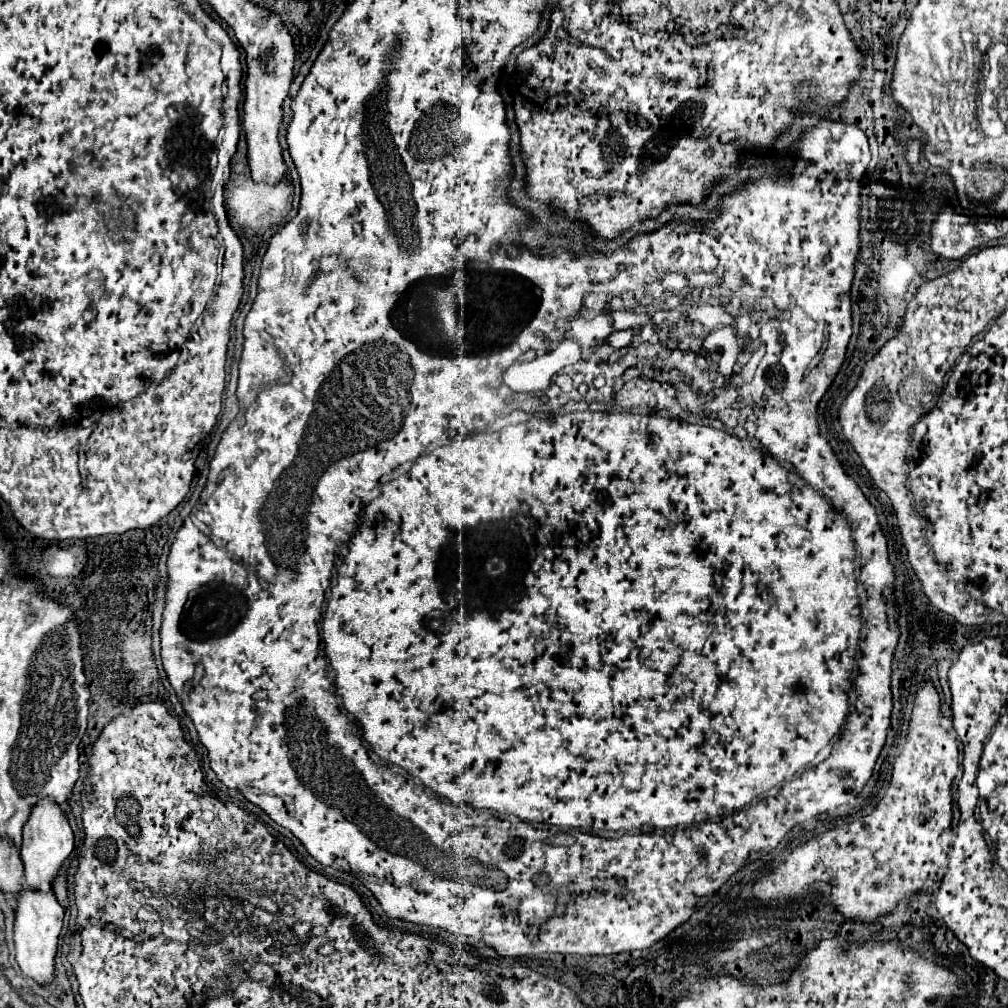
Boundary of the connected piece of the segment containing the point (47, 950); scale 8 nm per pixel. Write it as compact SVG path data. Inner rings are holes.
M23 890L19 894L19 906L17 906L17 914L15 914L15 952L17 952L15 958L17 958L17 964L23 970L23 974L33 978L43 988L51 986L51 982L55 980L55 956L59 950L61 928L63 928L63 908L55 900L53 892L43 894L43 892L33 892L33 890Z

